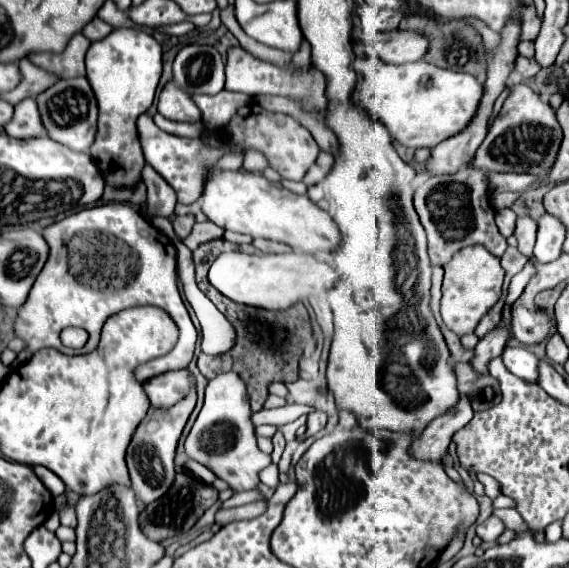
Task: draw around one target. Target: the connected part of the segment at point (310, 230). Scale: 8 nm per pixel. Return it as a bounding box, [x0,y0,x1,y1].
[199,169,341,255]

